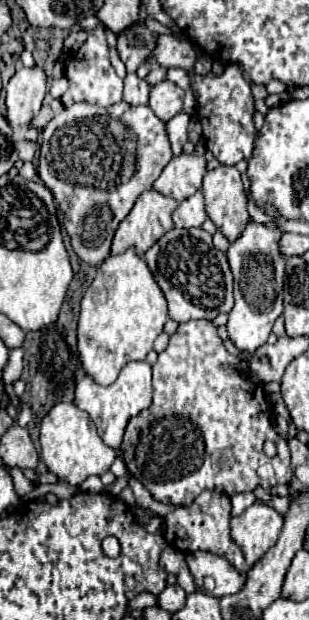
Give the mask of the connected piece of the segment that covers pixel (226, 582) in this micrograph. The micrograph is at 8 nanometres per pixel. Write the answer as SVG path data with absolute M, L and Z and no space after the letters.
M194 552L186 556L186 564L196 580L196 584L202 584L202 578L210 576L216 580L214 596L222 598L226 594L238 594L244 590L246 574L238 572L226 558L212 554L212 552Z

